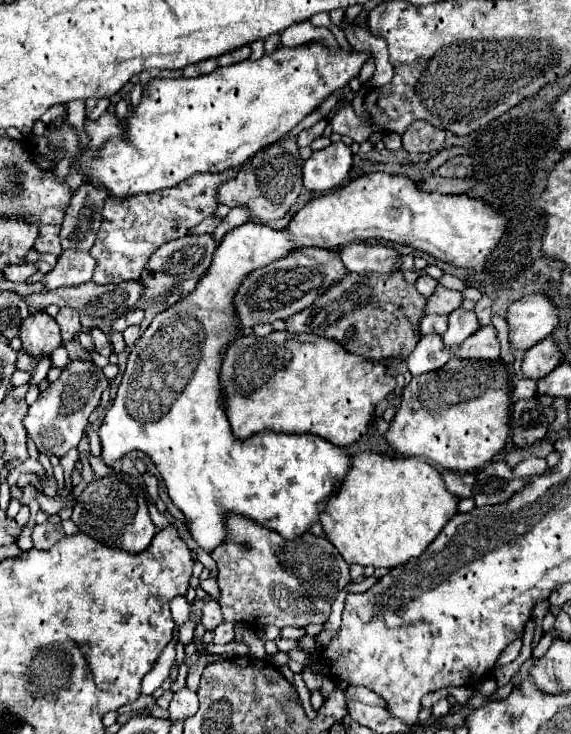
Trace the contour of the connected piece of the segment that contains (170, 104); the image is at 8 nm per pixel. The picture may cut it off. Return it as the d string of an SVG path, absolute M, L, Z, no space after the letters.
M308 42L296 48L280 46L256 62L244 60L196 78L156 78L142 96L142 104L128 116L126 128L122 128L120 120L110 112L104 112L98 120L86 120L90 142L78 162L84 176L96 176L100 184L108 184L108 194L120 198L176 186L196 172L216 174L240 168L260 148L284 138L332 92L344 88L352 78L356 78L368 58L372 58L370 52L330 50L322 42Z

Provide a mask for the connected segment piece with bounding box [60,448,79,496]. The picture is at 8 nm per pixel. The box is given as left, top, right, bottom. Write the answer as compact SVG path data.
M73 448L72 450L68 451L65 455L61 457L60 465L64 469L65 486L67 486L63 490L63 494L65 496L68 495L70 489L72 488L71 473L78 460L79 460L79 451L77 448Z

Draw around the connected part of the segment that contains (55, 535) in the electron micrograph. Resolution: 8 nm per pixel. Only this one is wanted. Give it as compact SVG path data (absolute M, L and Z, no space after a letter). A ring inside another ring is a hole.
M44 522L44 524L36 524L32 530L32 542L34 542L36 550L52 548L62 536L64 536L64 532L62 532L60 524Z

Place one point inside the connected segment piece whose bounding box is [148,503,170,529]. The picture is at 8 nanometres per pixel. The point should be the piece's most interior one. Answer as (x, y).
(160, 520)

